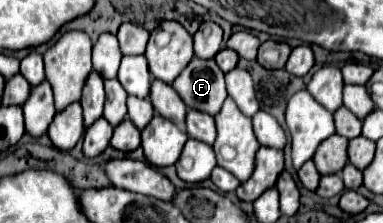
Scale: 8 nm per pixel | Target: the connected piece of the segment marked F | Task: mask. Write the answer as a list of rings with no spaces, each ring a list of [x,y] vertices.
[[[192,58],[188,66],[180,72],[180,76],[172,82],[172,88],[180,94],[188,108],[206,112],[214,116],[226,94],[224,72],[216,66],[214,60]]]

